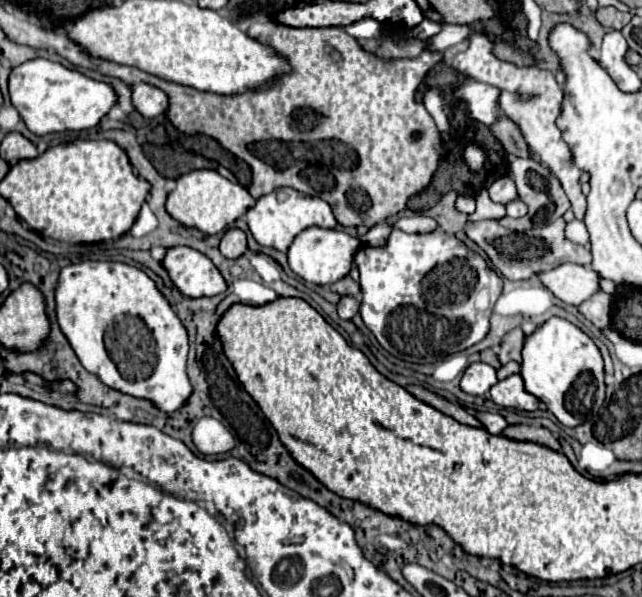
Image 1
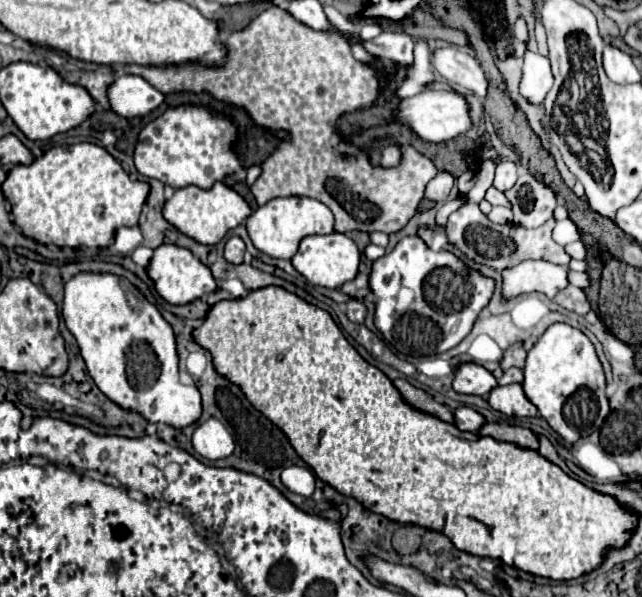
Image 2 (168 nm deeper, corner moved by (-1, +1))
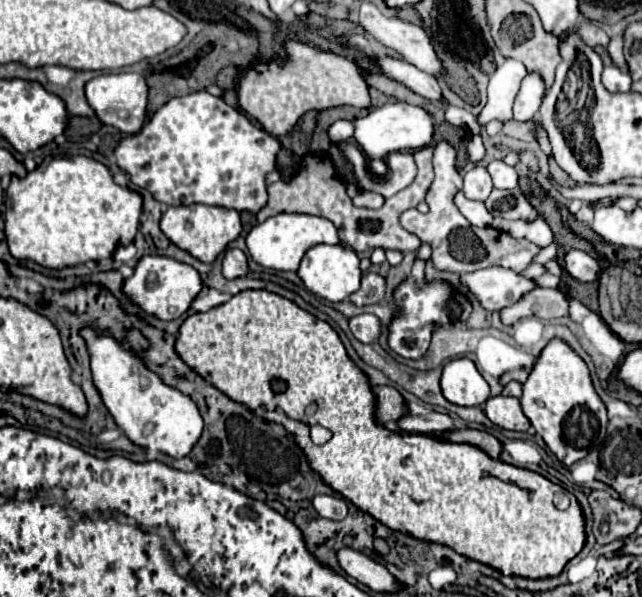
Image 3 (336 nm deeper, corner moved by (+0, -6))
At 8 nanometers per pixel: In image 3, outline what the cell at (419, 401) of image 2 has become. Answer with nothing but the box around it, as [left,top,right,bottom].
[372,387,404,425]

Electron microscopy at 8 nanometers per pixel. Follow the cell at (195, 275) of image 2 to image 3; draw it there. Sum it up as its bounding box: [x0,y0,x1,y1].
[122,255,202,321]

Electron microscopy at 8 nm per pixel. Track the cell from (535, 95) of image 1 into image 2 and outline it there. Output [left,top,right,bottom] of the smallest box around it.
[433,46,489,98]

